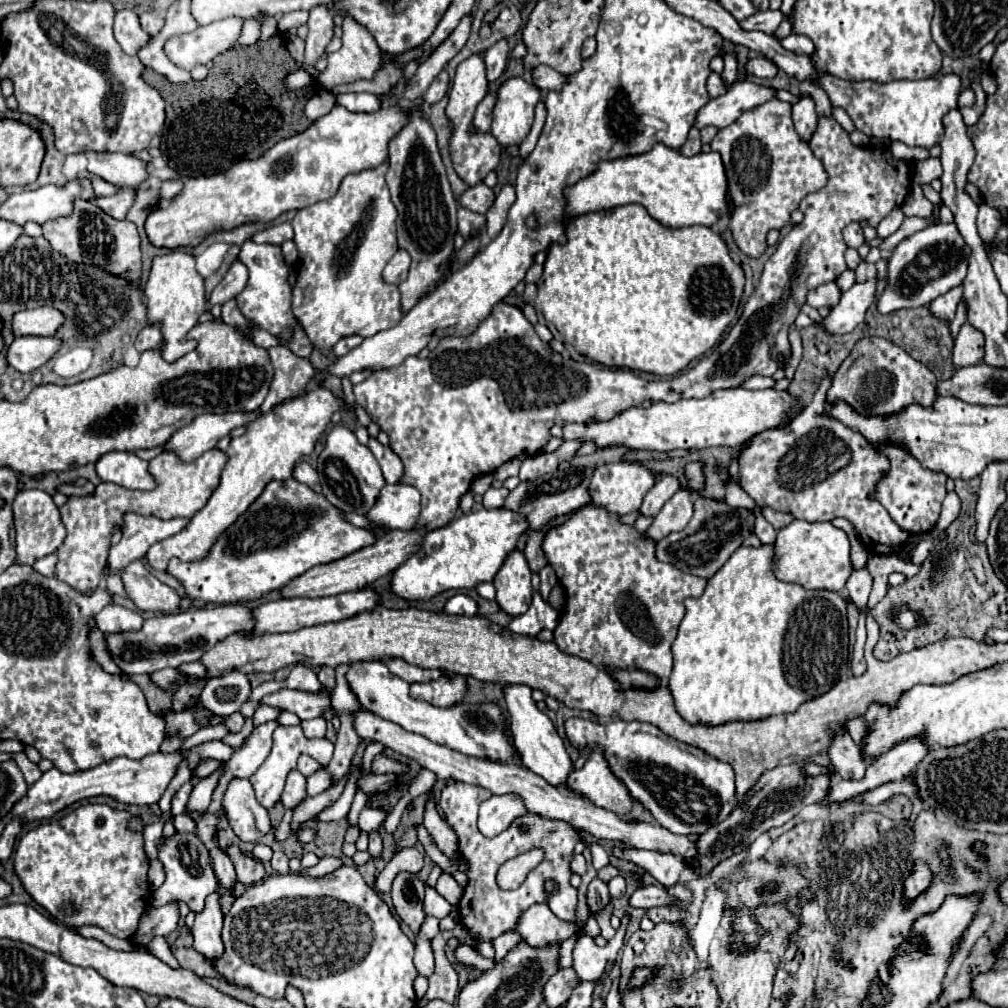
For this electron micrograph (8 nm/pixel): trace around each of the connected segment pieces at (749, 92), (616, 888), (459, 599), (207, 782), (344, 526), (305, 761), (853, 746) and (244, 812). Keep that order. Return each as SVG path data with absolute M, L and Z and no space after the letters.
M739 81L731 85L731 89L715 99L709 99L695 117L695 127L703 129L707 125L713 125L717 129L723 129L731 125L743 111L753 109L755 105L761 105L775 97L773 87L761 87L751 81Z
M621 875L609 881L609 893L613 895L613 899L621 899L625 895L625 879Z
M455 595L447 601L445 605L445 613L453 613L453 615L477 615L479 605L469 597L469 595Z
M221 765L217 771L213 771L209 777L203 777L201 783L193 787L193 793L187 801L187 807L191 811L203 811L209 807L209 801L213 797L213 789L217 789L217 781L221 779L221 773L225 773L225 765Z
M289 477L289 481L269 481L263 489L261 497L253 501L253 505L217 539L211 553L195 563L185 563L179 559L171 559L167 573L177 577L187 595L193 599L201 599L207 603L235 603L235 601L253 601L263 597L267 591L281 589L291 579L303 575L305 571L333 563L349 553L355 553L363 547L375 545L377 535L369 529L355 527L345 519L345 513L331 505L323 493L313 493L307 485L301 485L297 479Z
M301 755L299 757L299 761L297 761L297 769L305 775L305 777L309 777L313 771L317 771L321 765L315 761L315 759L311 759L309 755Z
M843 729L841 733L831 735L831 745L827 749L827 755L843 779L861 779L865 775L867 763L863 761L861 751L857 743L851 739L849 731Z
M233 777L233 781L229 781L223 797L223 809L241 841L257 841L271 829L267 809L257 801L249 779Z

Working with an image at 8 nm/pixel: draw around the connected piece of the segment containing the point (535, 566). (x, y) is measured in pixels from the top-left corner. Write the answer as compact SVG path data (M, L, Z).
M565 513L565 515L561 515L561 517L555 517L555 519L549 521L549 525L545 525L543 529L529 533L529 541L525 543L525 557L527 557L527 563L529 563L529 567L531 567L533 573L541 571L541 569L547 565L545 553L543 553L543 549L541 549L541 541L545 539L545 533L547 533L549 529L553 529L553 525L561 525L561 521L567 521L571 515L573 515L573 513Z

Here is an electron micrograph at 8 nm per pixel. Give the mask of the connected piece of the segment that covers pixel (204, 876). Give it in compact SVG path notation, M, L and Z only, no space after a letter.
M175 833L171 837L165 837L165 841L159 845L159 861L165 867L165 883L155 891L151 905L161 907L169 901L185 901L195 913L203 909L205 897L217 889L217 881L211 869L211 857L205 845L201 845L201 839L193 833Z

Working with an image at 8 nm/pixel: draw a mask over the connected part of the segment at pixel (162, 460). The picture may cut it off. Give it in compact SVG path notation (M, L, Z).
M217 449L203 453L193 463L181 463L175 453L163 451L153 461L149 461L149 473L157 481L157 487L151 491L131 491L113 483L99 483L95 485L95 493L91 495L71 495L69 501L59 507L67 537L61 543L61 549L57 549L55 553L59 557L55 565L55 577L79 591L91 593L103 577L107 553L111 547L111 535L117 527L123 529L123 517L127 511L133 511L137 515L161 517L165 521L173 517L191 519L207 503L213 489L219 485L225 461L225 453Z

